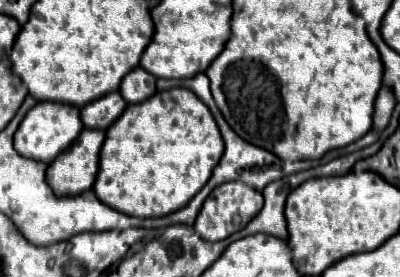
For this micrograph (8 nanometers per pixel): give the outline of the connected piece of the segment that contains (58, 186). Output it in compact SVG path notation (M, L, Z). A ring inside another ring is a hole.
M85 128L81 136L61 152L47 170L47 182L57 194L79 194L93 186L99 172L99 152L105 140L103 130Z

